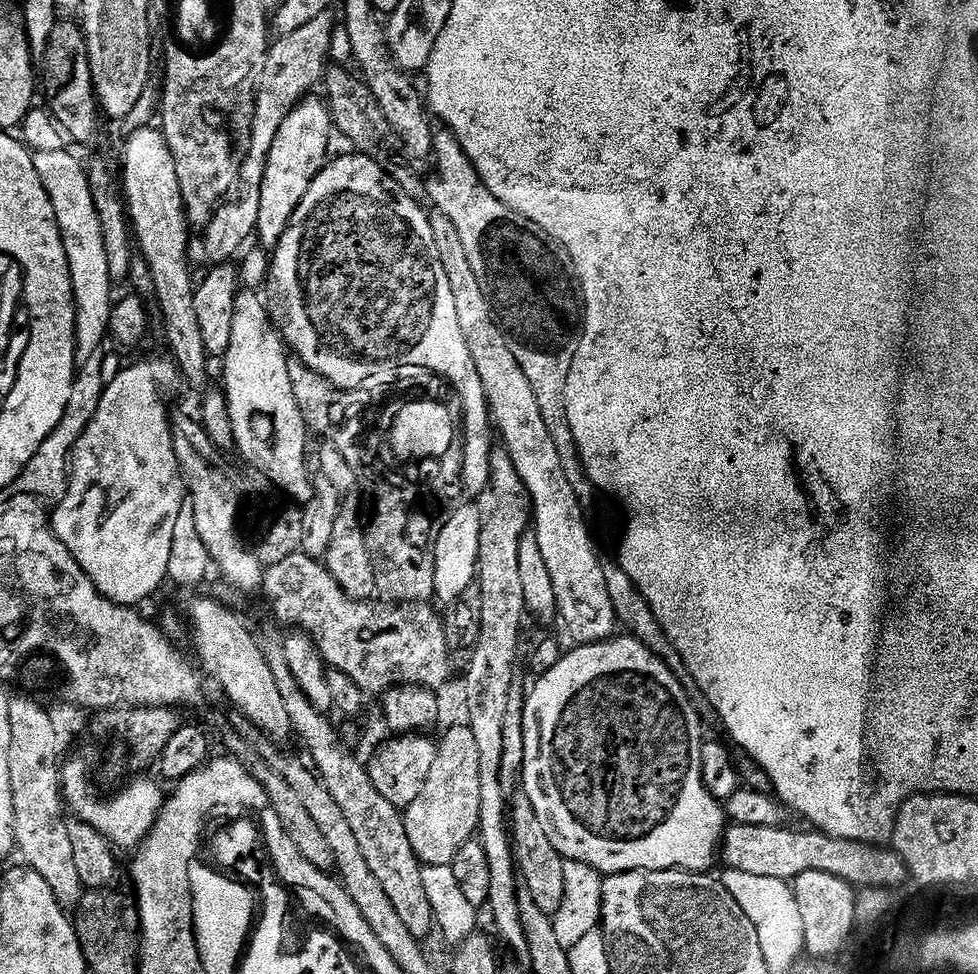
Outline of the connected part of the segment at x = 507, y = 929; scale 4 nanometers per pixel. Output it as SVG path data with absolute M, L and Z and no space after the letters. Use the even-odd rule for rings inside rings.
M504 446L493 447L490 456L490 482L487 490L481 493L477 502L479 506L488 510L481 519L479 538L479 562L477 564L477 579L482 590L482 610L480 617L482 625L479 627L479 638L473 648L468 664L468 720L467 728L474 734L478 742L478 768L480 770L480 826L478 839L482 850L486 850L486 862L490 862L490 898L487 907L492 908L492 920L500 931L500 936L520 954L527 953L528 942L522 930L522 918L518 910L518 865L514 851L513 835L510 831L510 796L500 781L502 770L502 730L506 726L506 706L510 703L510 686L517 677L516 658L520 644L520 630L527 608L524 598L523 583L519 571L519 557L521 539L530 528L533 511L531 499L522 482L521 475L514 466L513 458Z

